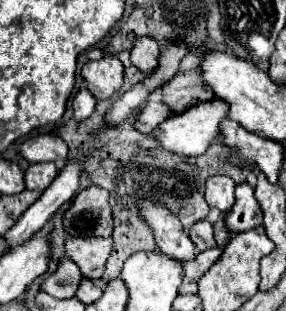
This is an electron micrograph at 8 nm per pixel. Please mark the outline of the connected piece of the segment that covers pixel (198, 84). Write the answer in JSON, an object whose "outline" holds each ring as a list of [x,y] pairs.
{"outline":[[[200,69],[180,71],[168,85],[162,85],[162,101],[170,107],[172,113],[182,113],[188,107],[210,101],[214,93],[206,89],[204,81],[200,81]]]}

